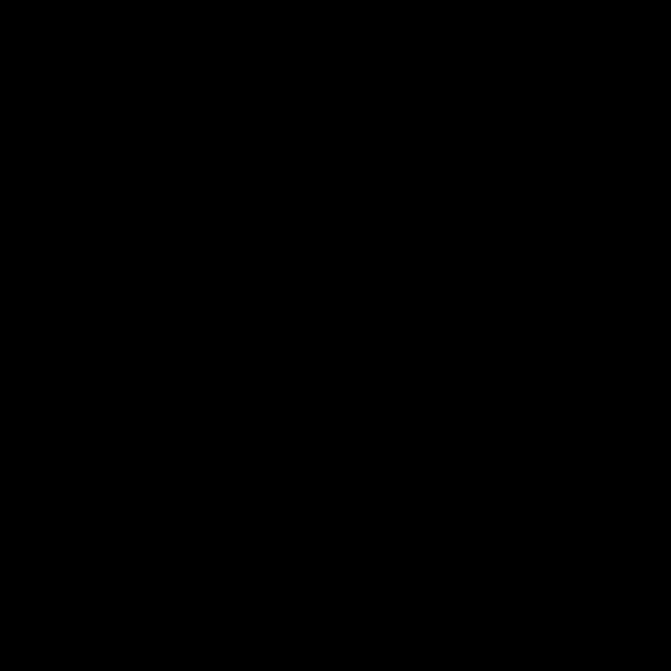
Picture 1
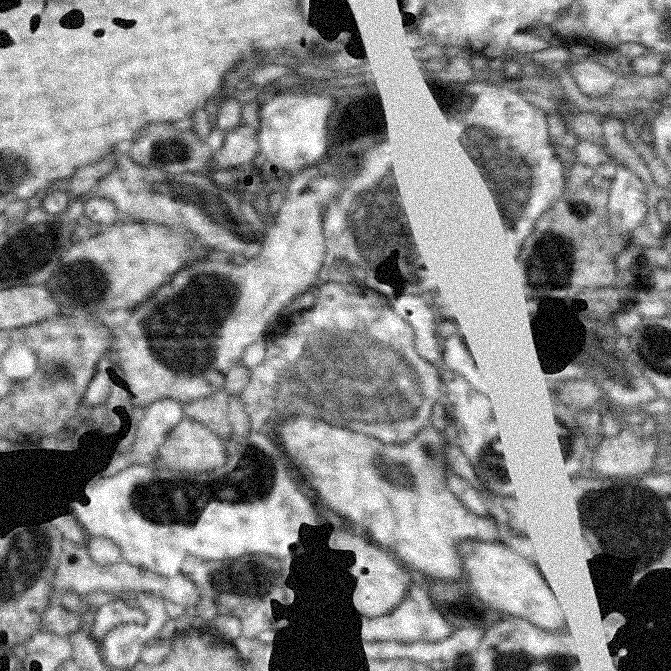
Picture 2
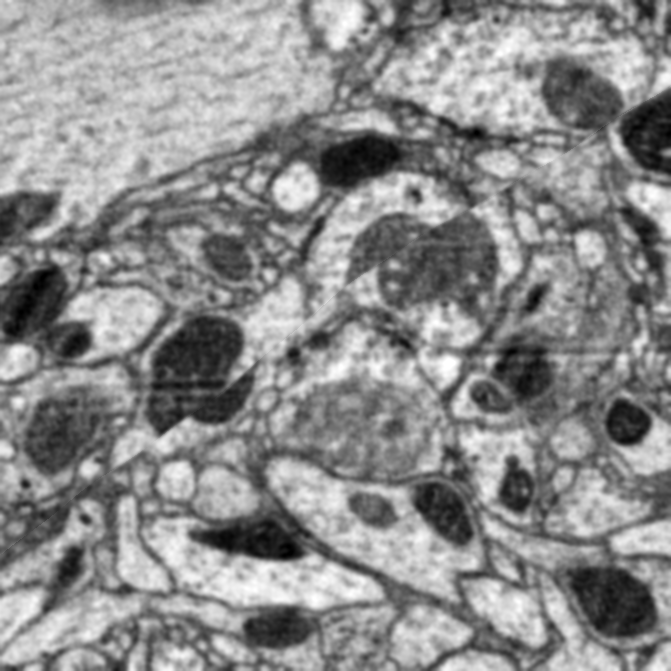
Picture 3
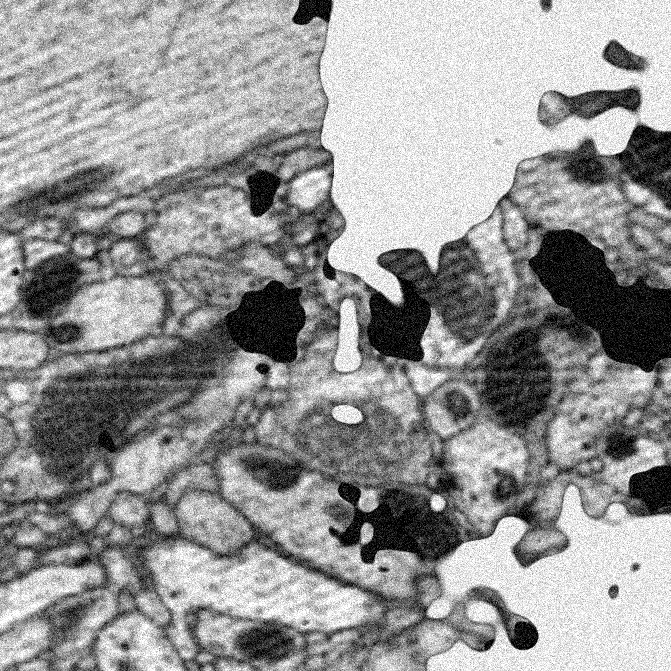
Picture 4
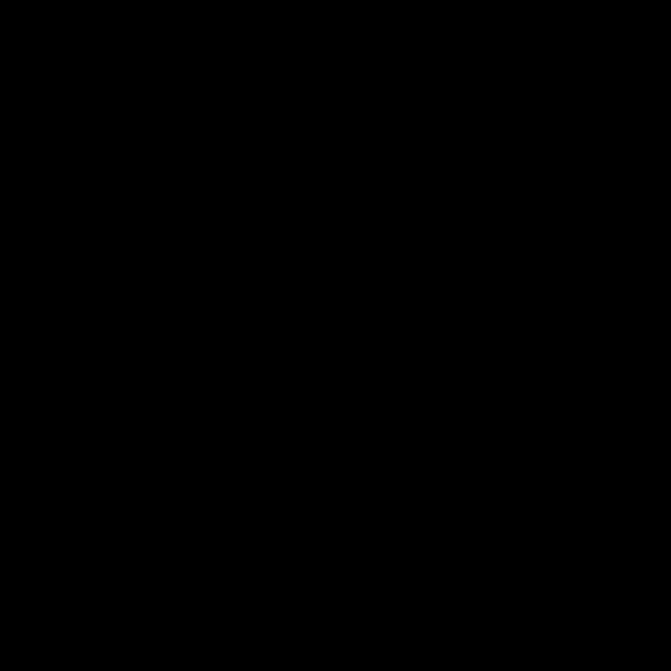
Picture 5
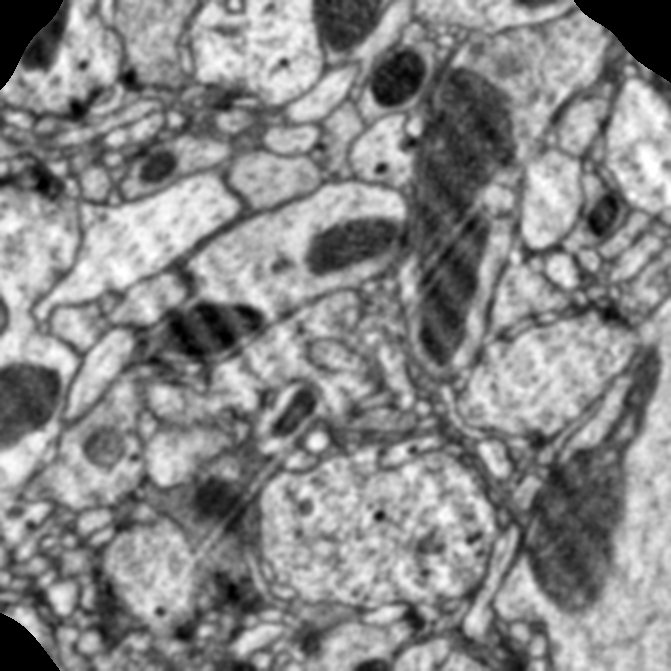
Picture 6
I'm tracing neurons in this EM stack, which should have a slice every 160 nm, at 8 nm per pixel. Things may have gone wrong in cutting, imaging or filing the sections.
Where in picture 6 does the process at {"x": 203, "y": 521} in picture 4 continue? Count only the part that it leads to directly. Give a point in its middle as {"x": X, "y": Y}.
{"x": 262, "y": 180}

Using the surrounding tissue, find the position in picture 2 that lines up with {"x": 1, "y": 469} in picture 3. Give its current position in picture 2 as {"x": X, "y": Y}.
{"x": 3, "y": 417}

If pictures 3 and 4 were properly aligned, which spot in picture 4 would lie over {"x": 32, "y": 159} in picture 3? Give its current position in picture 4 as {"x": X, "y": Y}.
{"x": 51, "y": 144}

